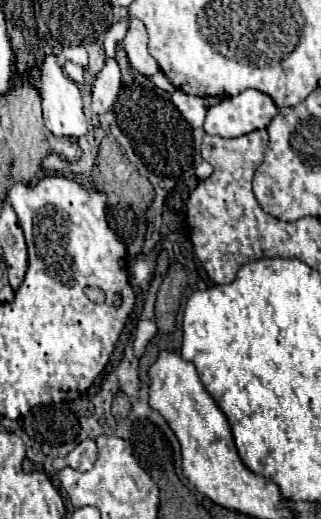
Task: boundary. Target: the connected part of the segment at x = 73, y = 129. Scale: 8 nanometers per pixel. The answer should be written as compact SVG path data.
M45 55L45 59L33 67L29 75L33 87L39 89L43 103L43 119L45 127L57 137L81 137L87 133L87 123L83 115L83 99L79 87L63 73L55 55Z

